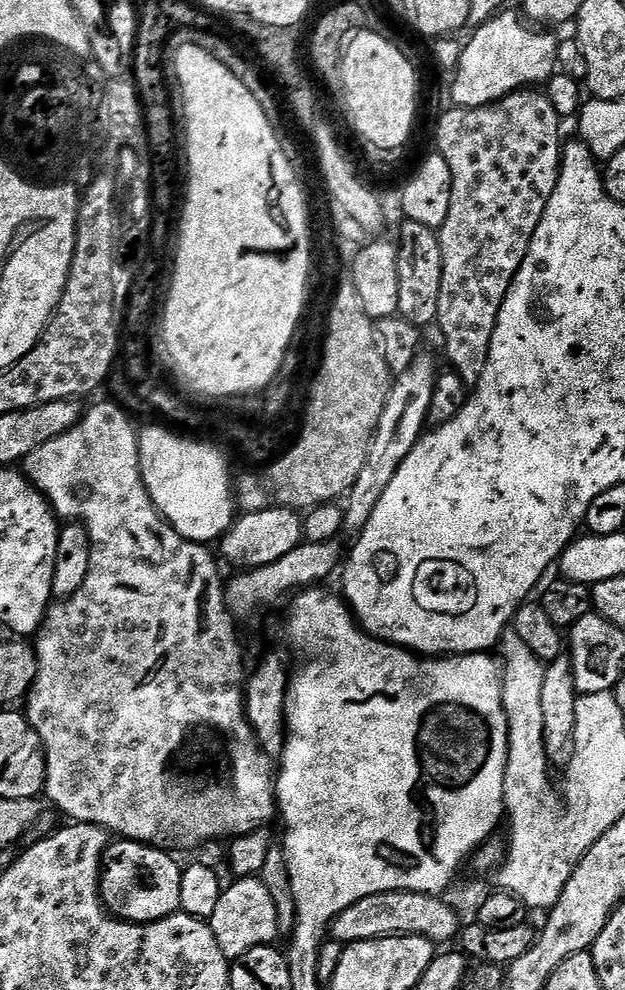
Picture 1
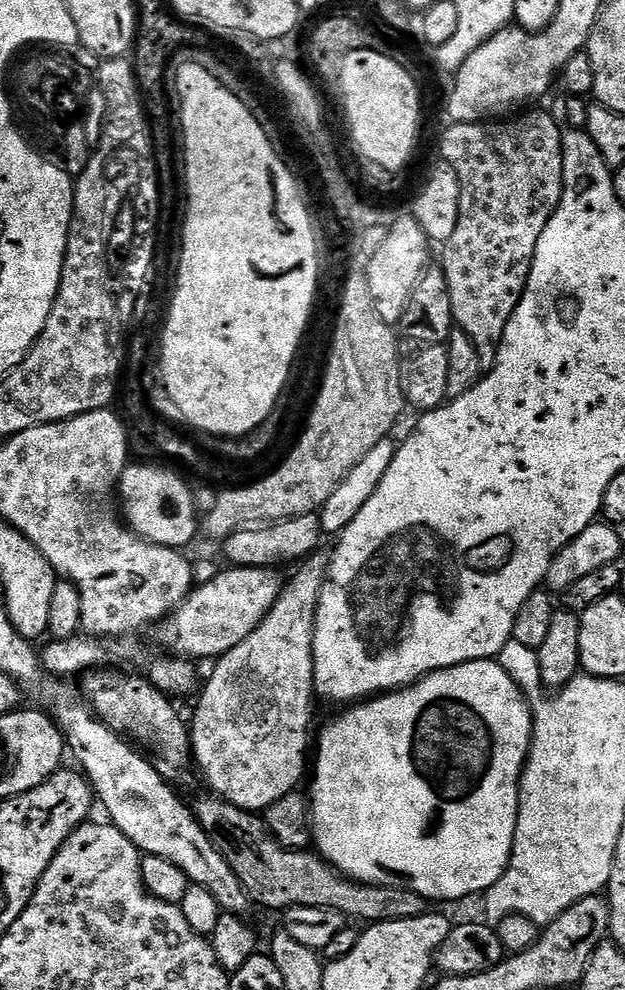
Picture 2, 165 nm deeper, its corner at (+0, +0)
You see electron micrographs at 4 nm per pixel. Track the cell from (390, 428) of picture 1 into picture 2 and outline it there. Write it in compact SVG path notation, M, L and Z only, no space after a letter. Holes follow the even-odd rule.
M317 551L299 565L301 568L289 580L287 577L286 583L280 589L278 602L274 602L270 614L266 614L266 618L260 623L258 630L254 630L254 634L250 634L250 638L246 638L246 642L238 642L238 646L234 646L234 650L230 650L215 661L216 669L213 670L212 677L209 678L208 685L205 686L204 693L201 694L200 701L196 704L196 713L193 714L192 720L190 716L190 756L194 761L195 771L197 768L204 775L204 780L208 783L207 791L209 793L219 796L221 800L227 800L229 804L238 808L245 808L247 812L263 813L265 808L269 808L271 804L278 802L278 798L282 798L287 792L293 791L297 787L296 783L304 776L304 755L307 752L309 755L310 752L308 723L312 720L312 700L314 701L314 689L316 687L316 675L312 661L312 639L316 625L318 598L328 577L329 559L330 556L327 551Z

